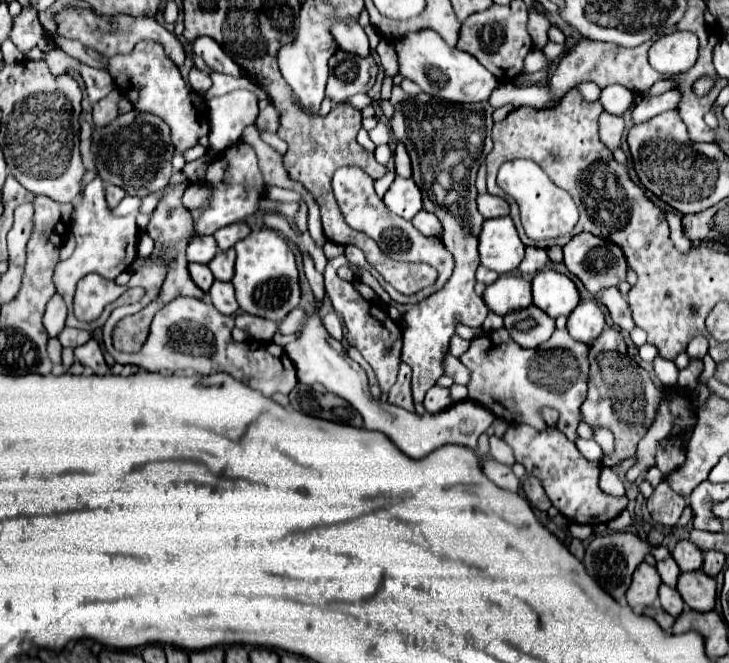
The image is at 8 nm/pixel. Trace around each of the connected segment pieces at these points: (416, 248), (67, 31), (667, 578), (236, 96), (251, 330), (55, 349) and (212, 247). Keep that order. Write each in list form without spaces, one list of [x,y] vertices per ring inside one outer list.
[[[347,166],[339,168],[333,176],[333,192],[335,192],[335,200],[337,200],[337,204],[339,204],[339,208],[345,216],[345,222],[351,228],[361,230],[367,236],[371,236],[389,258],[401,260],[401,262],[429,262],[439,272],[439,278],[437,278],[435,284],[411,296],[397,294],[397,290],[389,282],[381,280],[381,276],[375,274],[379,284],[387,290],[387,294],[395,302],[399,302],[399,304],[417,304],[417,302],[425,300],[447,284],[447,280],[451,278],[451,272],[453,272],[453,256],[445,250],[445,246],[441,244],[441,240],[437,236],[423,236],[417,228],[411,226],[411,222],[407,222],[403,218],[397,218],[395,214],[389,214],[389,210],[385,210],[385,206],[383,206],[383,200],[373,190],[373,178],[369,178],[361,168],[355,168],[355,166],[353,168],[347,168]]]
[[[65,8],[57,14],[57,22],[59,28],[55,32],[55,36],[65,36],[65,38],[73,38],[79,40],[85,48],[93,48],[95,52],[103,54],[105,58],[117,56],[117,54],[131,54],[133,46],[141,40],[141,38],[149,38],[149,40],[157,40],[159,44],[163,44],[163,48],[167,50],[169,58],[173,58],[175,64],[183,64],[185,60],[185,46],[179,38],[175,38],[175,34],[167,32],[157,20],[153,18],[129,18],[129,16],[121,16],[121,18],[97,18],[91,10],[79,10],[79,8]]]
[[[667,556],[661,562],[657,562],[657,570],[659,570],[659,574],[661,574],[661,578],[663,578],[665,584],[669,584],[669,586],[675,586],[677,584],[677,578],[679,578],[681,570],[679,570],[677,562],[671,556]]]
[[[235,90],[209,100],[209,150],[219,154],[229,148],[245,126],[257,118],[257,96],[249,90]]]
[[[251,314],[237,316],[235,324],[237,328],[245,330],[253,340],[261,340],[261,342],[271,342],[273,334],[277,332],[275,322],[265,322],[265,318],[253,318]]]
[[[51,338],[49,340],[49,346],[47,346],[47,352],[49,352],[49,358],[53,362],[53,374],[63,374],[63,366],[61,366],[61,344],[57,338]]]
[[[195,236],[187,246],[187,260],[207,264],[217,254],[217,244],[213,236]]]

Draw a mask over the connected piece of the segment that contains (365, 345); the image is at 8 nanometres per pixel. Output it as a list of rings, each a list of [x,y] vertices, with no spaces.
[[[337,256],[337,258],[333,258],[331,264],[327,264],[327,270],[325,270],[327,298],[331,300],[335,312],[345,322],[345,328],[347,328],[345,340],[347,340],[347,344],[361,352],[361,356],[371,364],[371,368],[373,368],[373,372],[379,380],[379,388],[383,392],[389,392],[389,388],[393,386],[393,382],[397,378],[399,364],[401,364],[401,328],[389,318],[385,308],[365,300],[351,282],[345,282],[337,276],[337,270],[345,264],[347,264],[345,256]]]

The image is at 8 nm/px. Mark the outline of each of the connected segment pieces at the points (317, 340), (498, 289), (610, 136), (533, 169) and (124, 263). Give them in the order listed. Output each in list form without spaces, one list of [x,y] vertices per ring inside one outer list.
[[[317,312],[311,314],[305,320],[299,338],[295,342],[287,344],[285,352],[287,352],[289,360],[295,364],[297,380],[301,384],[311,386],[311,384],[317,382],[317,384],[325,386],[327,392],[347,400],[363,416],[367,430],[383,432],[409,458],[419,460],[419,458],[429,456],[431,452],[435,452],[441,446],[447,446],[447,444],[457,444],[459,446],[461,444],[461,446],[471,448],[477,454],[479,462],[483,464],[485,456],[479,454],[477,438],[483,432],[483,428],[489,428],[493,424],[495,414],[491,410],[487,410],[485,406],[481,406],[479,402],[463,400],[463,402],[453,404],[445,412],[419,416],[419,414],[407,412],[403,408],[397,408],[397,406],[391,406],[391,404],[381,404],[379,400],[373,400],[373,396],[369,392],[365,370],[347,356],[347,350],[343,348],[343,344],[339,340],[335,340],[335,338],[331,338],[327,334],[327,330],[321,324],[321,316]]]
[[[503,274],[483,292],[487,308],[499,316],[531,306],[531,282],[521,276]]]
[[[601,112],[601,116],[599,116],[599,136],[601,136],[601,142],[609,150],[619,146],[623,130],[625,130],[625,124],[623,124],[621,116],[613,116],[609,112]]]
[[[529,159],[507,161],[497,174],[497,184],[517,200],[521,208],[521,222],[531,240],[551,240],[569,234],[577,224],[577,206],[565,190],[559,186],[546,186],[546,174],[539,165]]]
[[[93,180],[85,186],[81,202],[75,204],[75,212],[71,218],[71,232],[75,234],[77,240],[77,248],[73,252],[73,256],[69,256],[67,260],[59,262],[55,268],[55,288],[57,292],[65,298],[65,304],[69,308],[69,316],[67,316],[67,326],[71,328],[87,328],[85,322],[79,322],[73,316],[73,294],[75,294],[75,284],[87,276],[89,272],[97,272],[103,278],[117,278],[121,272],[125,272],[137,254],[137,236],[139,236],[139,228],[135,224],[133,216],[125,216],[125,218],[117,218],[111,214],[107,202],[105,202],[105,184],[103,180]]]

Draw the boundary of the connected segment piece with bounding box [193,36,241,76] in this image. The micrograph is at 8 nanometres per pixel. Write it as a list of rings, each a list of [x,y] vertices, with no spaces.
[[[201,36],[197,40],[193,40],[193,52],[197,56],[201,56],[209,66],[213,66],[217,72],[223,74],[231,74],[231,76],[239,76],[241,68],[223,52],[223,48],[207,36]]]

